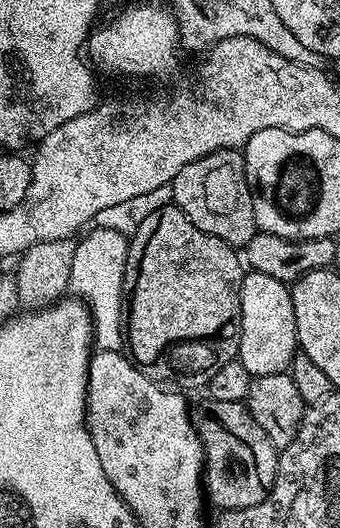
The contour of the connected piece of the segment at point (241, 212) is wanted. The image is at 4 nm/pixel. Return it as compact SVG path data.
M238 149L215 150L193 160L193 164L185 164L185 168L177 172L170 188L171 202L185 212L185 216L189 216L201 232L209 232L209 236L217 236L225 240L225 244L236 248L247 247L257 233L251 189L243 170L243 156Z

